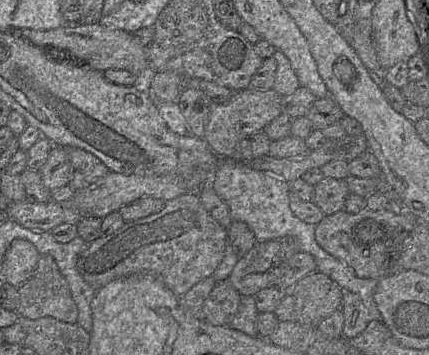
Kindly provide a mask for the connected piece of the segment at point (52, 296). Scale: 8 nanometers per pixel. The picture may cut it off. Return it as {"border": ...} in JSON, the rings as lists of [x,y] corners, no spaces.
{"border":[[[51,255],[40,256],[33,274],[19,288],[20,305],[17,309],[19,317],[37,320],[52,317],[66,323],[77,323],[78,309],[72,298],[69,285]]]}

